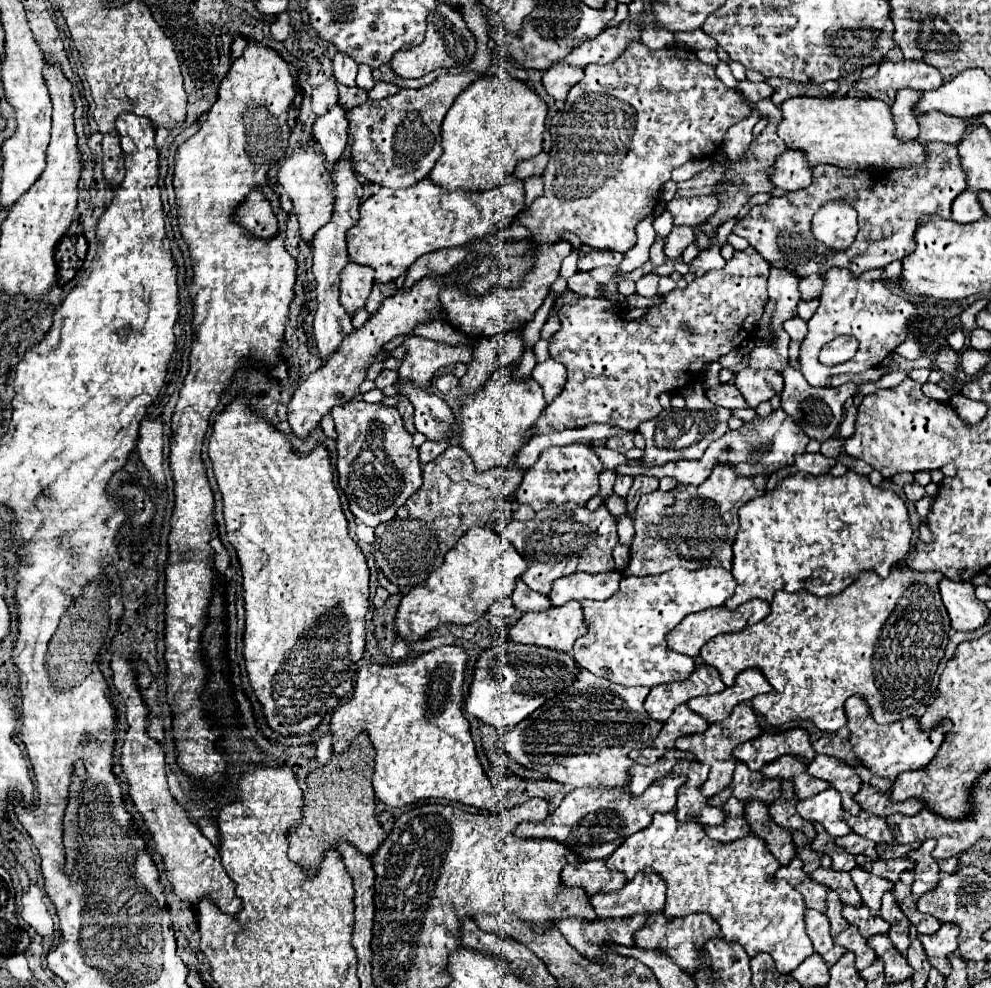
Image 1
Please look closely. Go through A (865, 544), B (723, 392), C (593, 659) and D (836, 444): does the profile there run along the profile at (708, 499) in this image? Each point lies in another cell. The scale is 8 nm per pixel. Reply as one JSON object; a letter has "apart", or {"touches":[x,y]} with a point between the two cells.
{"A":{"touches":[739,525]},"B":"apart","C":{"touches":[677,567]},"D":"apart"}

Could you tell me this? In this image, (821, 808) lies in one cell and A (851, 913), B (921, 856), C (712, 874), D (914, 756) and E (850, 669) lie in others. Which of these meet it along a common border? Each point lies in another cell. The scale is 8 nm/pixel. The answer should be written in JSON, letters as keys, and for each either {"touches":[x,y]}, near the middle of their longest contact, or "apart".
{"A":"apart","B":"apart","C":"apart","D":"apart","E":"apart"}

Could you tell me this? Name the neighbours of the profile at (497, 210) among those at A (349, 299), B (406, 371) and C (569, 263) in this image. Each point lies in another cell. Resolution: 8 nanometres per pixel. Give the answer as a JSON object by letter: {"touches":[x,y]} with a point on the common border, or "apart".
{"A":{"touches":[364,265]},"B":"apart","C":"apart"}

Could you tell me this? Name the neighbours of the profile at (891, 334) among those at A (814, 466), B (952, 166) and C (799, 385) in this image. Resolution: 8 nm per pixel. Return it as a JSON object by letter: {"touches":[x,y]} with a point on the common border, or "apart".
{"A":"apart","B":{"touches":[850,269]},"C":{"touches":[808,382]}}

